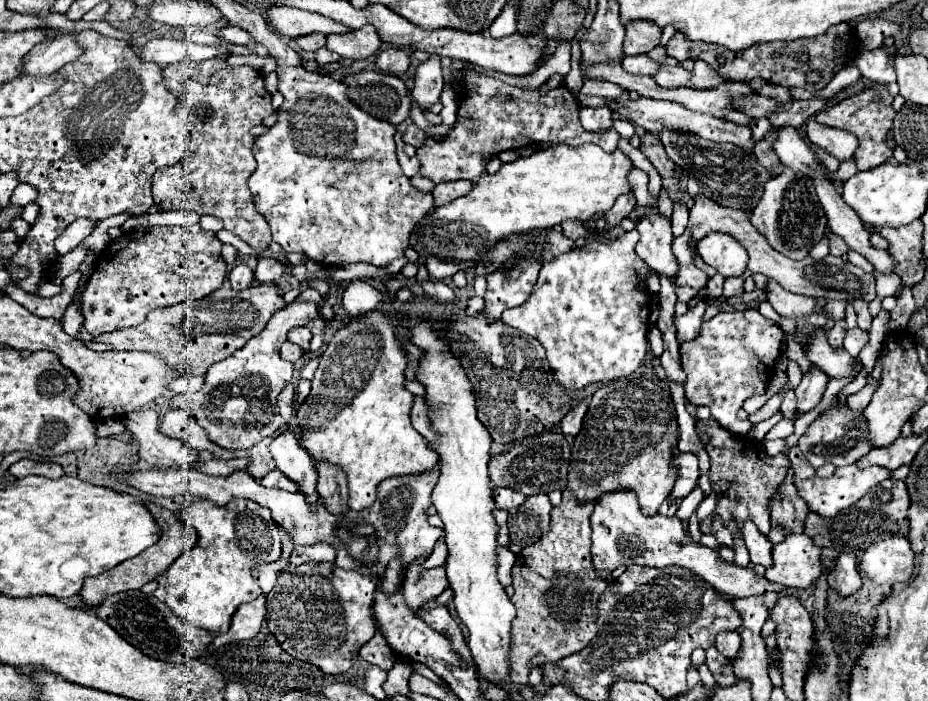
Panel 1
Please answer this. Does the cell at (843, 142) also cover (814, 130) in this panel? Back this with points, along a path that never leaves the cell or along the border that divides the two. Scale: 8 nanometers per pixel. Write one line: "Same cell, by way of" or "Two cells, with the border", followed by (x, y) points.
Same cell, by way of (829, 133)

